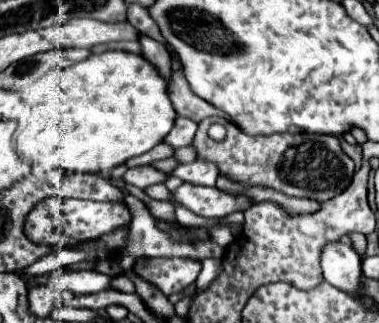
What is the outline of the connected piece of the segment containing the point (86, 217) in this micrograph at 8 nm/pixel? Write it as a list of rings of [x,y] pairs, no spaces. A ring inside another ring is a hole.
[[[46,198],[38,202],[26,216],[24,232],[34,244],[46,244],[54,248],[72,248],[80,242],[100,240],[104,234],[128,226],[132,214],[124,202],[90,202],[90,200],[66,200],[66,198]]]

